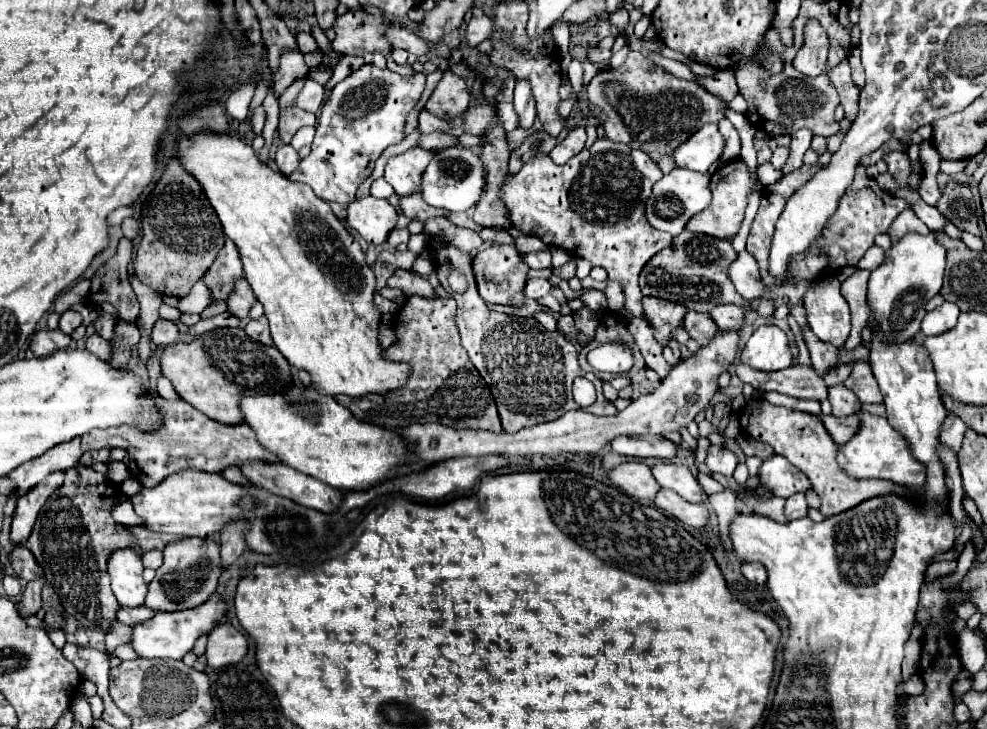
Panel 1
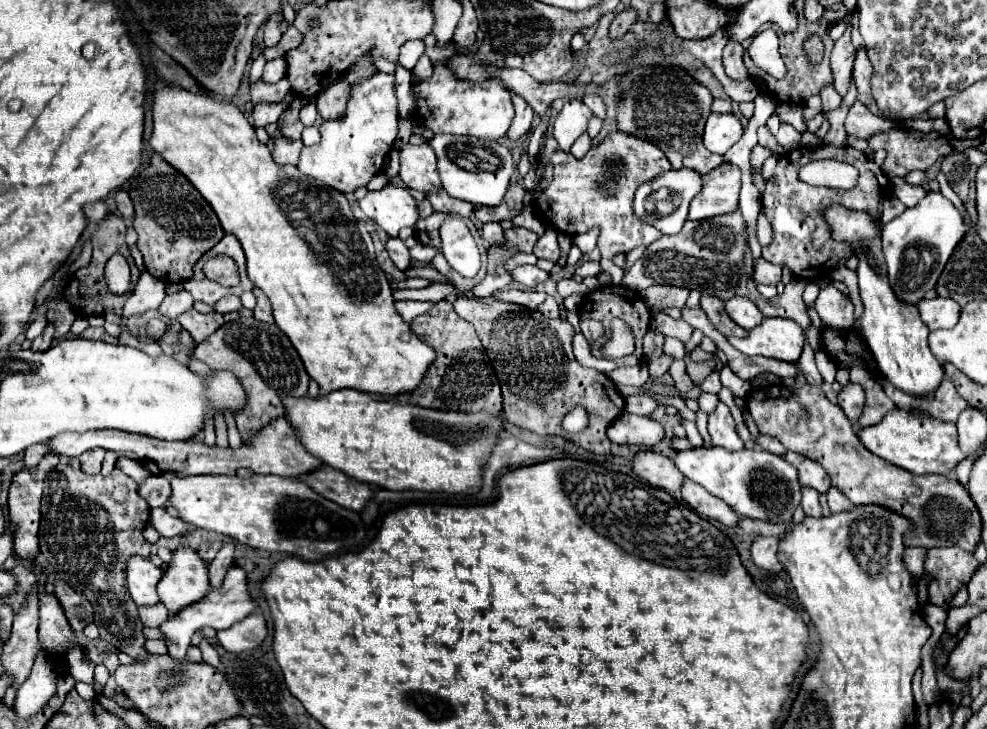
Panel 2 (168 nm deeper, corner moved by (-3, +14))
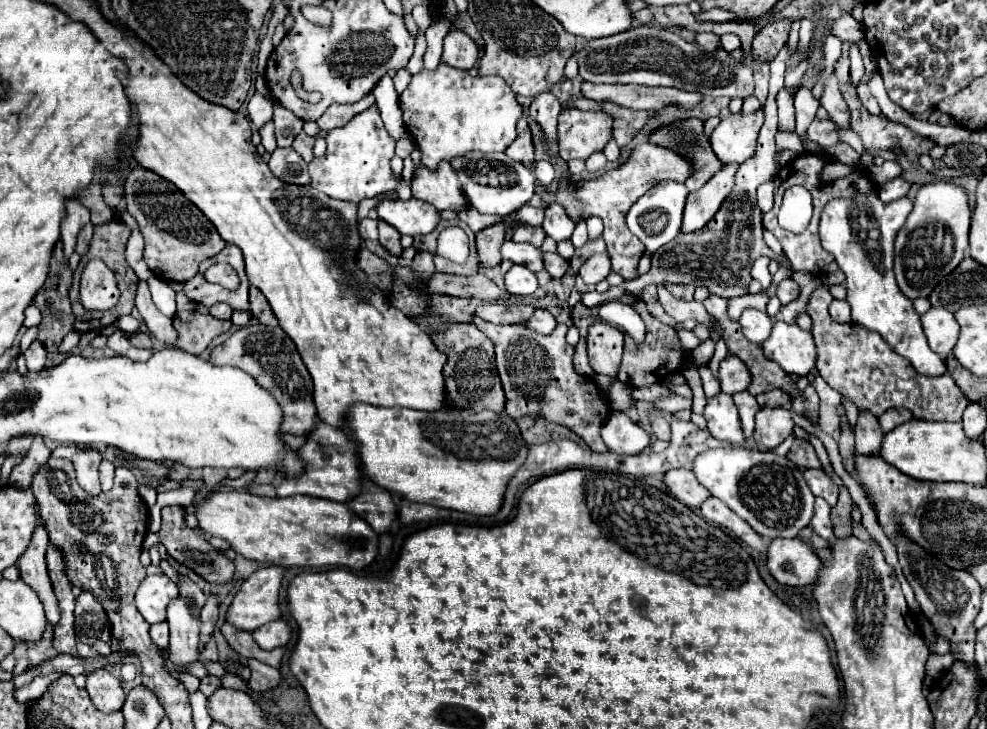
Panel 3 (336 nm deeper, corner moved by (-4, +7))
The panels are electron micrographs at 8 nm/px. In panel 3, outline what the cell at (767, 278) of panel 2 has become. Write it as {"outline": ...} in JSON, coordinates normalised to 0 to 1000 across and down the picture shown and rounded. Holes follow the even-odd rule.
{"outline":[[[802,383],[790,385],[790,391],[786,394],[786,407],[792,413],[792,418],[798,418],[809,407],[809,391]]]}

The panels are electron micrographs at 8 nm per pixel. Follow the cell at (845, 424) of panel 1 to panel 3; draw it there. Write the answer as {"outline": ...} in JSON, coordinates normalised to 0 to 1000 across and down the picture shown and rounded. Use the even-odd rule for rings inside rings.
{"outline":[[[900,561],[898,567],[894,567],[894,569],[890,572],[890,580],[892,580],[894,591],[898,594],[898,591],[904,591],[908,583],[918,580],[918,578],[922,578],[922,575],[924,575],[924,569],[922,569],[922,564],[918,564],[918,561]]]}

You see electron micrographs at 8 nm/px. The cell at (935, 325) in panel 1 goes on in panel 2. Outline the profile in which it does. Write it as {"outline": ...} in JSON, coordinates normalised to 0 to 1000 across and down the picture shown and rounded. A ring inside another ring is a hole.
{"outline":[[[945,409],[945,412],[933,412],[929,417],[931,428],[933,428],[933,439],[937,442],[937,447],[947,455],[953,450],[966,450],[972,439],[972,428],[974,420],[966,412],[959,409]]]}

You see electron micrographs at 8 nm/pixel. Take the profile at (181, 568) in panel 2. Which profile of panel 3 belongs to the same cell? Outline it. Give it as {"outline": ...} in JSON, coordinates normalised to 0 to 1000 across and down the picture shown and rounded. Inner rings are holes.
{"outline":[[[176,819],[170,827],[170,857],[172,857],[172,888],[170,898],[176,909],[188,912],[201,904],[203,879],[203,846],[195,841],[197,822]]]}

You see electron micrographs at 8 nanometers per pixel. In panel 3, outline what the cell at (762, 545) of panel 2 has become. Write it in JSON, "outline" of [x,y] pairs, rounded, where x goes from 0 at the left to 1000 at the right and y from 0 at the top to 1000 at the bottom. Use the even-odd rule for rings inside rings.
{"outline":[[[784,739],[778,750],[778,783],[792,802],[823,802],[831,767],[811,739]]]}

